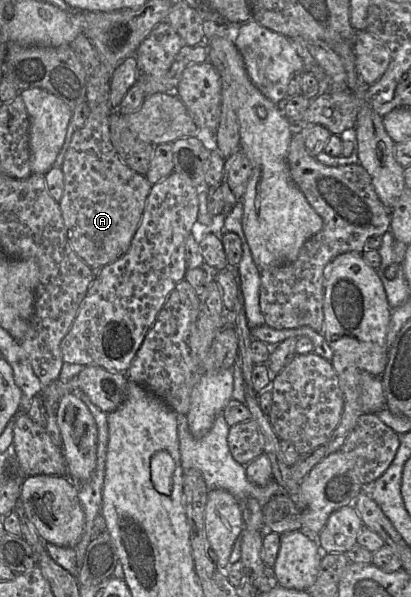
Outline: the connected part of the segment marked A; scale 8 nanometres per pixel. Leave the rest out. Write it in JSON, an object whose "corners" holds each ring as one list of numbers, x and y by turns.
{"corners":[[111,101,109,105,97,104,95,108,90,108,83,127,75,130,61,166,64,173,64,192,59,205,67,237,75,253,93,270,99,270,127,252,152,188,147,178,126,165,115,150,110,137,110,116,113,111]]}

